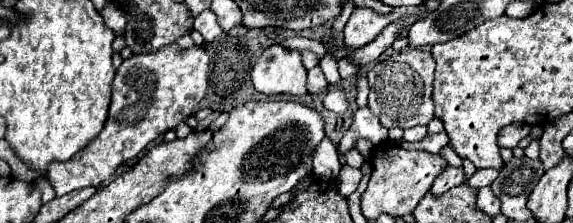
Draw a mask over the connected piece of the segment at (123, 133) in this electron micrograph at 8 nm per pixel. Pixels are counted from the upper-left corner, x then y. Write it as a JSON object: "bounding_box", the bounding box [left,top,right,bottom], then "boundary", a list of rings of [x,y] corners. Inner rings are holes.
{"bounding_box":[48,44,210,196],"boundary":[[[178,44],[152,54],[132,54],[132,58],[124,60],[116,70],[112,104],[102,134],[88,144],[84,154],[76,154],[74,162],[54,162],[52,170],[48,170],[48,182],[54,186],[56,196],[106,182],[116,166],[136,158],[152,140],[184,122],[206,94],[208,64],[210,58],[202,46],[182,50]]]}

